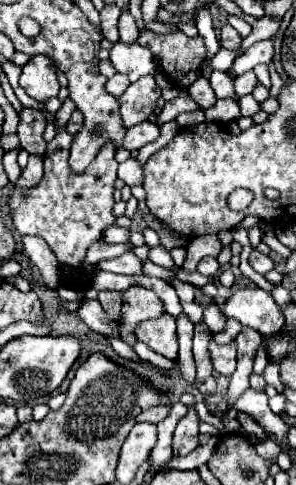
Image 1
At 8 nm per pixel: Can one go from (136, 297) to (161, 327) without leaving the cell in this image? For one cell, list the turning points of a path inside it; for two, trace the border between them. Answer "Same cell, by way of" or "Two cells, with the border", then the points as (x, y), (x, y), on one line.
Two cells, with the border (137, 341), (135, 337), (136, 326), (139, 323), (143, 323), (144, 320), (156, 319), (160, 316), (163, 316), (165, 313)

